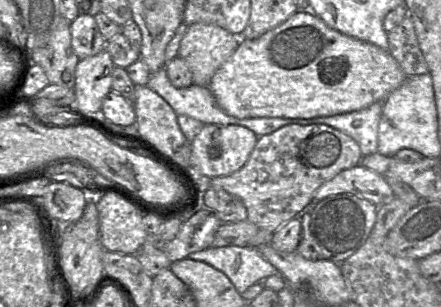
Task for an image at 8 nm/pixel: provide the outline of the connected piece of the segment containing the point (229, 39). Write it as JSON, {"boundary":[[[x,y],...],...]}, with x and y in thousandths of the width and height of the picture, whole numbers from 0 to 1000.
{"boundary":[[[469,75],[426,85],[404,163],[424,208],[438,274],[472,283],[488,235],[528,179],[544,143],[540,114]]]}

